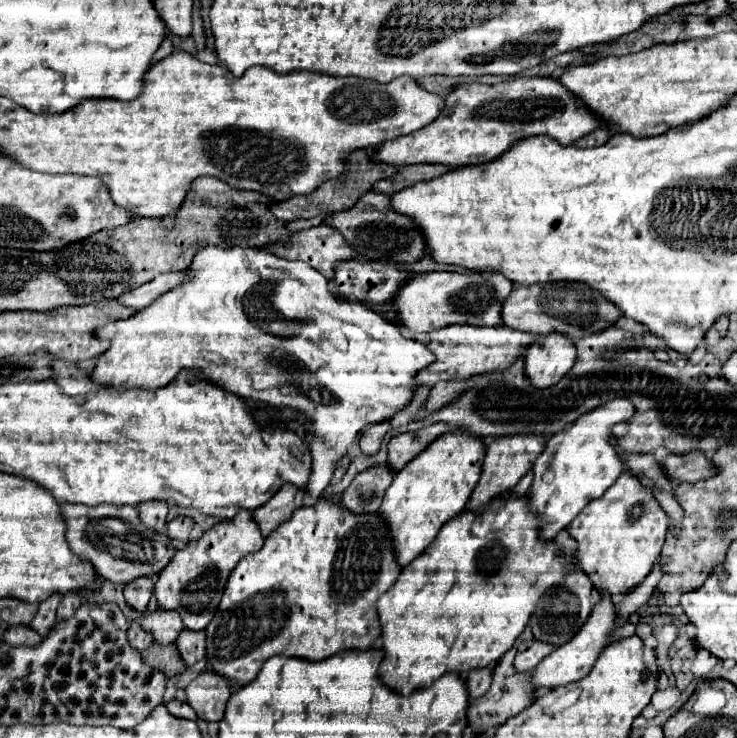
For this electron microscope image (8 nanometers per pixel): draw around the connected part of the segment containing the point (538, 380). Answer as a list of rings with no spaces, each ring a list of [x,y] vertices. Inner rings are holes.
[[[549,332],[525,350],[525,372],[533,386],[557,384],[575,364],[577,348],[567,334]]]

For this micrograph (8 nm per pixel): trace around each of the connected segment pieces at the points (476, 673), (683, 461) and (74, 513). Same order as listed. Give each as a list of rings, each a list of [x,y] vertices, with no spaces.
[[[475,668],[467,674],[467,688],[471,698],[479,698],[483,696],[483,692],[487,692],[491,684],[491,676],[493,676],[491,668]]]
[[[693,450],[689,454],[671,454],[663,462],[663,468],[667,476],[679,482],[699,482],[717,474],[715,464],[703,450]]]
[[[63,504],[61,514],[67,526],[67,544],[73,554],[89,560],[97,576],[113,584],[127,584],[135,576],[153,576],[173,558],[169,538],[141,524],[137,508],[111,508],[109,504],[87,508],[83,504]]]

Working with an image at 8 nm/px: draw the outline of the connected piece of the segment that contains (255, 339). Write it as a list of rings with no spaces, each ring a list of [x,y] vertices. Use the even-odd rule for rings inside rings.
[[[207,246],[199,250],[185,272],[187,280],[183,280],[183,284],[167,290],[137,314],[95,330],[93,336],[97,340],[109,340],[111,346],[97,358],[97,364],[91,372],[91,382],[99,388],[117,392],[127,390],[157,392],[159,388],[165,388],[181,368],[199,368],[203,370],[203,376],[207,380],[221,384],[223,388],[235,392],[241,398],[247,398],[255,404],[263,404],[267,410],[293,408],[307,420],[303,436],[313,456],[307,494],[313,500],[319,500],[319,496],[331,482],[337,462],[347,454],[357,434],[369,424],[391,420],[397,410],[405,408],[415,388],[413,376],[425,366],[429,366],[435,360],[435,356],[427,350],[425,344],[403,338],[397,324],[389,322],[367,304],[359,300],[333,296],[331,290],[329,290],[329,304],[333,306],[331,334],[325,334],[323,340],[283,338],[257,330],[257,322],[253,322],[249,316],[247,296],[263,278],[261,274],[263,268],[269,268],[269,272],[273,272],[271,270],[273,264],[279,264],[279,256],[257,248],[235,246],[223,250],[217,246]]]

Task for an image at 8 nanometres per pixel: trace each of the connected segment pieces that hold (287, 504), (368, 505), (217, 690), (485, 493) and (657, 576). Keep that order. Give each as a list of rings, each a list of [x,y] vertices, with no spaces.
[[[285,482],[269,502],[259,506],[255,510],[255,520],[259,522],[263,536],[269,536],[269,532],[275,530],[281,522],[289,520],[293,512],[303,506],[303,496],[305,496],[303,488]]]
[[[371,466],[365,472],[359,472],[351,486],[343,492],[341,504],[351,508],[351,512],[375,512],[379,510],[385,490],[393,482],[391,466]]]
[[[205,670],[185,688],[185,692],[189,706],[197,712],[199,718],[207,722],[221,720],[231,696],[231,682],[217,672]]]
[[[513,434],[513,436],[501,436],[495,442],[491,442],[487,446],[487,464],[483,464],[483,476],[475,486],[475,492],[471,494],[467,508],[481,508],[483,504],[487,504],[487,500],[513,488],[533,468],[543,448],[545,448],[545,436],[541,434]]]
[[[657,562],[655,568],[649,572],[649,576],[637,588],[633,588],[624,595],[612,596],[613,602],[616,606],[618,605],[617,626],[623,626],[627,622],[627,618],[649,600],[649,596],[655,592],[657,582],[661,580],[661,576],[663,576],[663,564]]]

